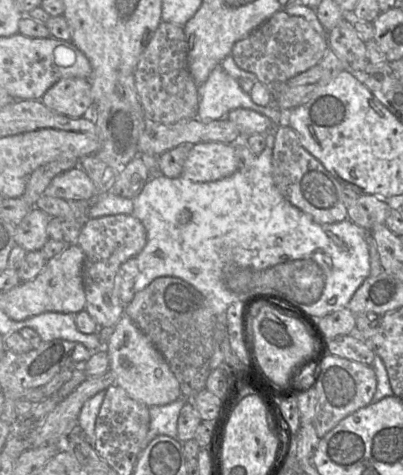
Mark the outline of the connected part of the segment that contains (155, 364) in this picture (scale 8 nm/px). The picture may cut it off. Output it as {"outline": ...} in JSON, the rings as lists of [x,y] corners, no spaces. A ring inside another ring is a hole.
{"outline":[[[123,315],[115,325],[108,345],[109,370],[113,375],[114,384],[123,388],[130,398],[148,407],[168,405],[181,397],[179,382],[172,372],[168,362],[156,349],[151,340],[132,322]]]}

